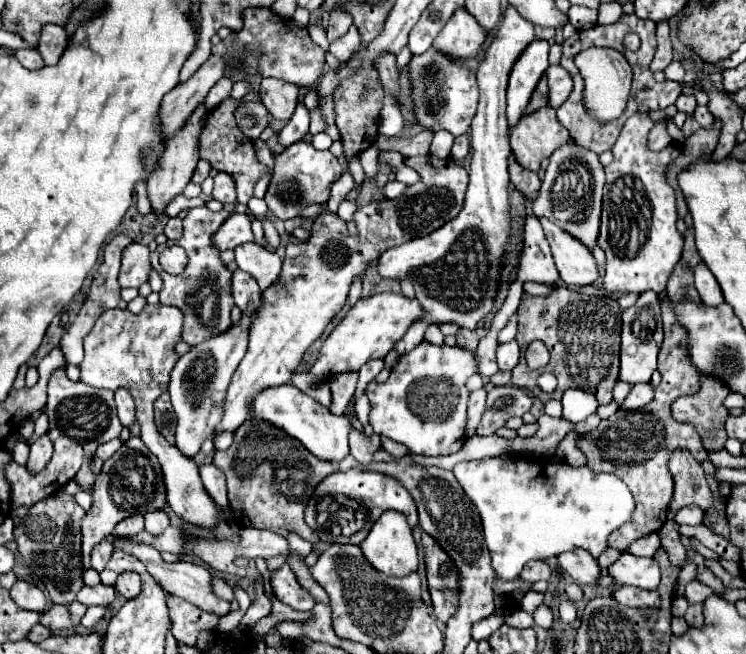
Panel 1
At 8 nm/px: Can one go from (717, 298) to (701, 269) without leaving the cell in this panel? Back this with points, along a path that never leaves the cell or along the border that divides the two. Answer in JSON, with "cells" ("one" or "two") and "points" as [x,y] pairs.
{"cells":"one","points":[[710,284]]}

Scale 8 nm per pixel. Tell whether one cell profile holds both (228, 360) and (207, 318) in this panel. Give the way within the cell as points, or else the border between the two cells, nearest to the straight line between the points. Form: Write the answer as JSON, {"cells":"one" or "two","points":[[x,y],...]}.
{"cells":"two","points":[[190,348],[203,344],[203,341],[208,341],[211,337],[226,333],[227,329],[232,327],[232,324]]}

